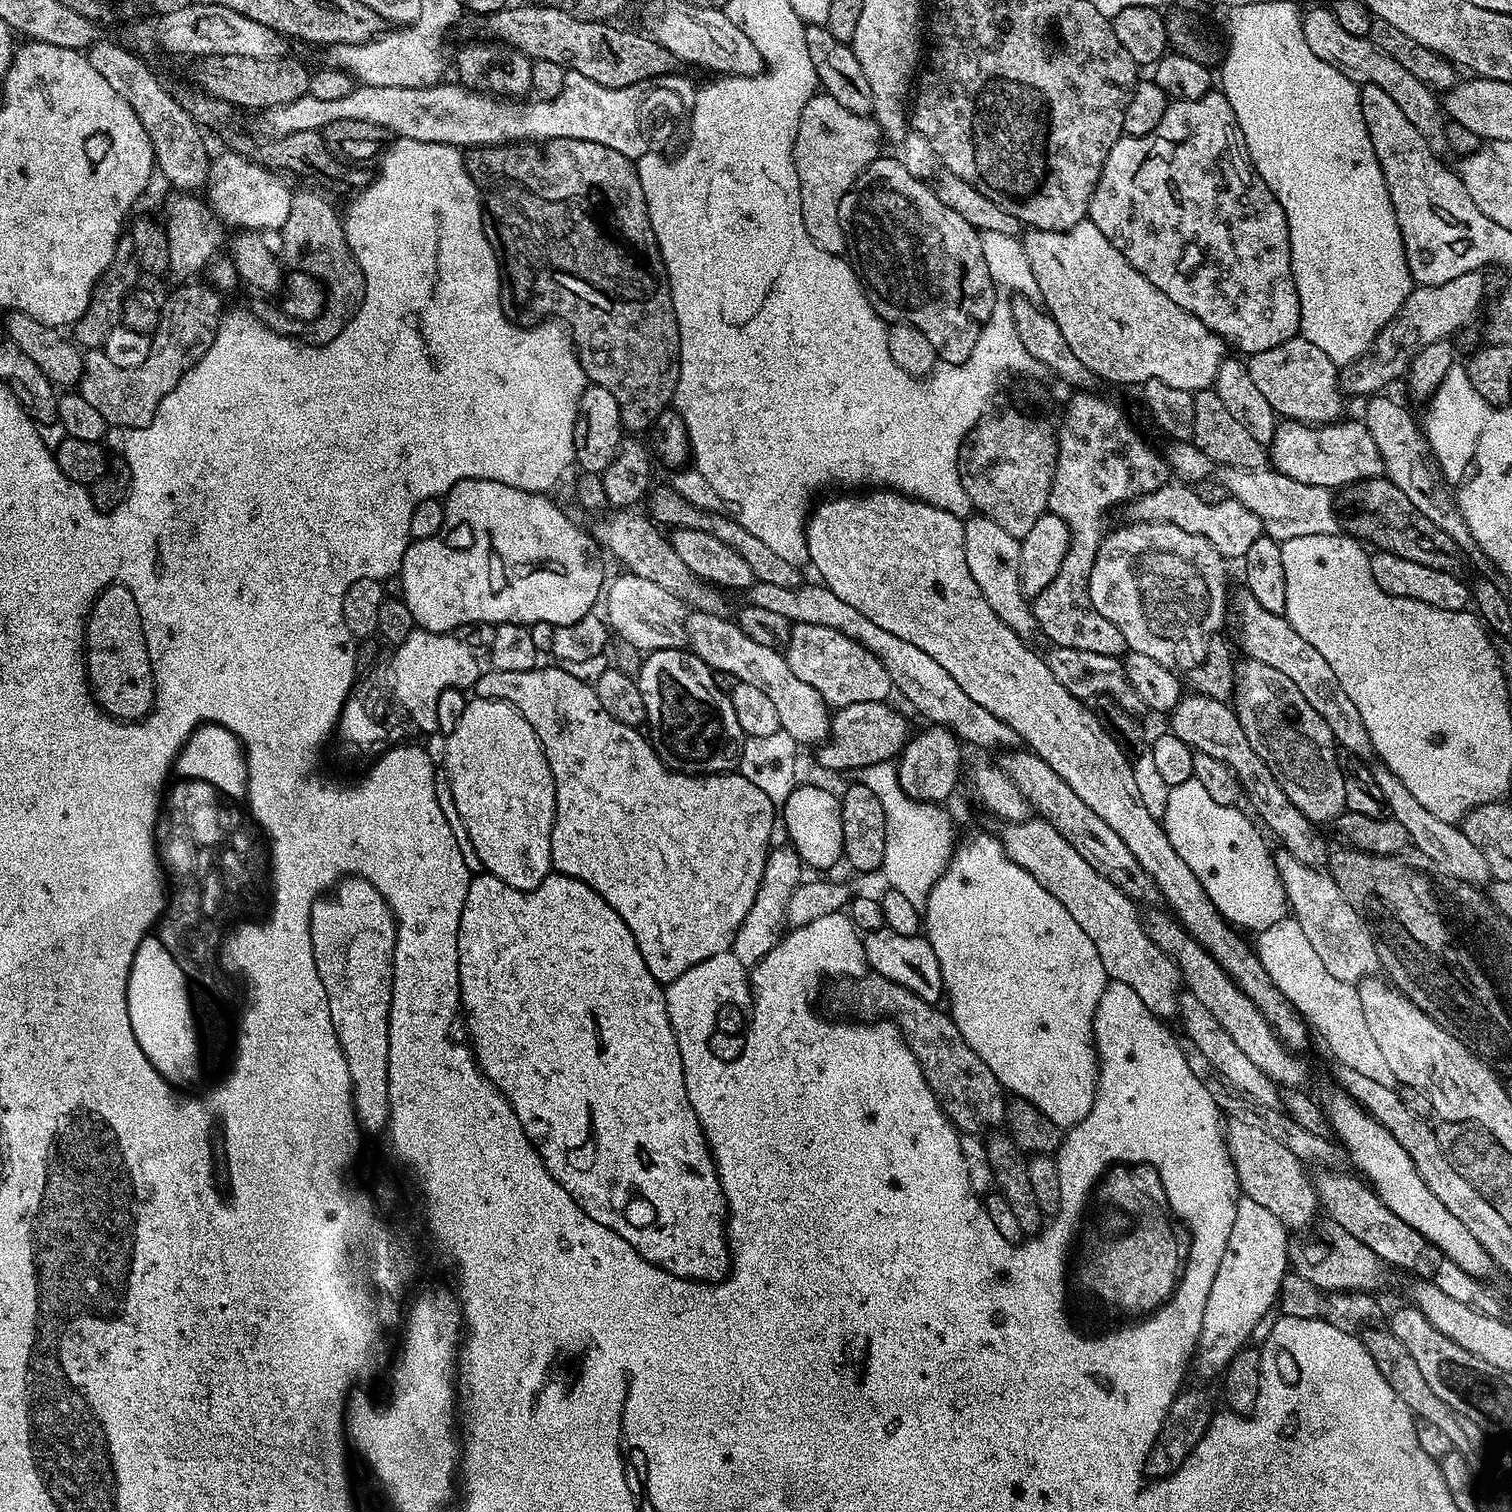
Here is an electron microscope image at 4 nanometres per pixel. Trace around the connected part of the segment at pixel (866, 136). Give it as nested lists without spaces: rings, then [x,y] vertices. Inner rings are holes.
[[[817,94],[806,102],[802,110],[798,134],[793,144],[794,166],[798,170],[798,186],[802,194],[802,222],[806,226],[806,234],[814,238],[814,242],[822,249],[835,256],[844,256],[846,245],[844,231],[840,221],[840,203],[842,198],[855,184],[860,175],[881,155],[881,130],[875,119],[866,116],[849,116],[840,109],[838,102],[827,94]]]

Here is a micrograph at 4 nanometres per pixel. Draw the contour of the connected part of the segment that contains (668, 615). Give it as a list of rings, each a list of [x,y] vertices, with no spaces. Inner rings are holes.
[[[627,570],[621,576],[611,577],[602,596],[603,615],[613,633],[616,632],[623,643],[636,647],[641,653],[657,652],[663,648],[684,648],[688,635],[684,623],[688,621],[689,609],[670,590],[662,590],[658,582],[636,576]]]

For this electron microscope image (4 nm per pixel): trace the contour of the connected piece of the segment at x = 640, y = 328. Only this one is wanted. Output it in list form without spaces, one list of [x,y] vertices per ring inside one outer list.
[[[558,138],[547,141],[543,146],[523,142],[501,144],[499,147],[473,147],[465,155],[464,165],[480,192],[480,203],[484,209],[484,233],[500,264],[500,301],[508,319],[521,326],[531,326],[545,318],[563,322],[571,335],[585,377],[592,384],[602,386],[602,390],[610,390],[610,394],[614,394],[625,429],[632,434],[644,434],[640,432],[647,428],[649,431],[656,419],[673,403],[676,395],[680,369],[680,335],[672,305],[672,291],[668,285],[668,272],[664,268],[664,259],[652,229],[646,194],[642,190],[634,161],[618,154],[618,150],[610,150],[610,146],[574,138]]]

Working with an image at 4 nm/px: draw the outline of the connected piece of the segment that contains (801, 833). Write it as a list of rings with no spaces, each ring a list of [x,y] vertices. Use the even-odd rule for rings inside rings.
[[[801,783],[780,808],[780,819],[787,828],[791,847],[805,867],[828,870],[843,861],[842,814],[839,795],[822,786]]]

